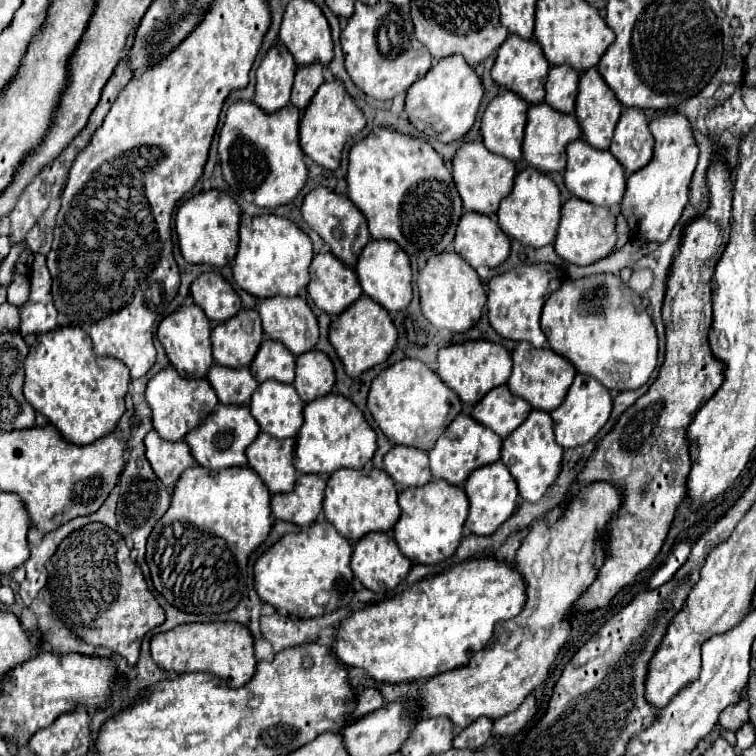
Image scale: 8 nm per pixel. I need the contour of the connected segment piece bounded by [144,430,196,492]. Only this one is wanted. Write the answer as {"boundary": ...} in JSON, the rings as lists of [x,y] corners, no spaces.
{"boundary":[[[150,430],[144,438],[144,444],[146,444],[146,458],[152,464],[152,470],[166,484],[170,492],[174,490],[180,474],[186,468],[196,466],[196,460],[184,440],[168,442],[162,440],[156,430]]]}

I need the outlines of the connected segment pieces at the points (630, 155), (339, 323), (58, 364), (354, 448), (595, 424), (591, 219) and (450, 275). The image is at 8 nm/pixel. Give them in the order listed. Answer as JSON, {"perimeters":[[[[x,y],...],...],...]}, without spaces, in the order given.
{"perimeters":[[[[624,108],[612,138],[610,152],[628,174],[644,168],[654,154],[654,136],[640,108]]],[[[368,296],[358,298],[330,324],[330,344],[340,356],[348,376],[360,376],[364,370],[370,370],[376,364],[386,362],[386,358],[392,354],[396,346],[396,340],[398,340],[398,332],[388,312],[380,308],[380,304],[376,304],[374,300],[368,300]]],[[[58,326],[52,332],[38,334],[26,356],[26,400],[34,406],[36,412],[42,412],[72,444],[92,444],[116,428],[120,416],[126,412],[124,396],[128,392],[128,384],[128,368],[124,368],[120,360],[96,360],[96,356],[92,356],[92,342],[88,340],[88,334],[76,326]]],[[[328,394],[304,408],[304,424],[296,436],[294,468],[300,474],[332,474],[340,468],[364,468],[376,452],[376,432],[352,400]]],[[[578,374],[566,394],[566,400],[560,404],[560,408],[550,412],[550,416],[554,418],[556,442],[562,448],[576,448],[580,444],[590,442],[598,434],[598,430],[606,424],[606,420],[610,418],[610,412],[612,412],[612,396],[608,392],[608,388],[604,388],[592,376]]],[[[570,198],[564,202],[562,220],[560,220],[554,248],[556,248],[556,254],[564,258],[568,264],[588,266],[588,264],[598,262],[614,252],[616,240],[618,240],[616,216],[610,212],[610,208],[600,208],[580,198]]],[[[444,252],[432,256],[418,272],[416,284],[420,290],[422,314],[432,326],[450,332],[466,332],[480,320],[482,308],[486,306],[486,292],[476,270],[468,266],[460,254]]]]}

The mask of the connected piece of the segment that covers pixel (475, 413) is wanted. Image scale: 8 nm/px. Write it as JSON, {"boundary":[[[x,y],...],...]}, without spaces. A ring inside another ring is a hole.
{"boundary":[[[498,386],[492,388],[492,392],[488,392],[480,404],[472,408],[472,418],[506,438],[528,418],[530,410],[532,408],[526,400],[514,396],[506,386]]]}

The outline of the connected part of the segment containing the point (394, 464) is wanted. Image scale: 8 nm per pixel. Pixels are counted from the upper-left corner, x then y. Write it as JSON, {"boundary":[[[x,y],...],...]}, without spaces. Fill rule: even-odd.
{"boundary":[[[394,446],[384,456],[384,468],[392,476],[392,480],[404,488],[422,486],[432,480],[432,472],[428,468],[428,454],[408,446]]]}

